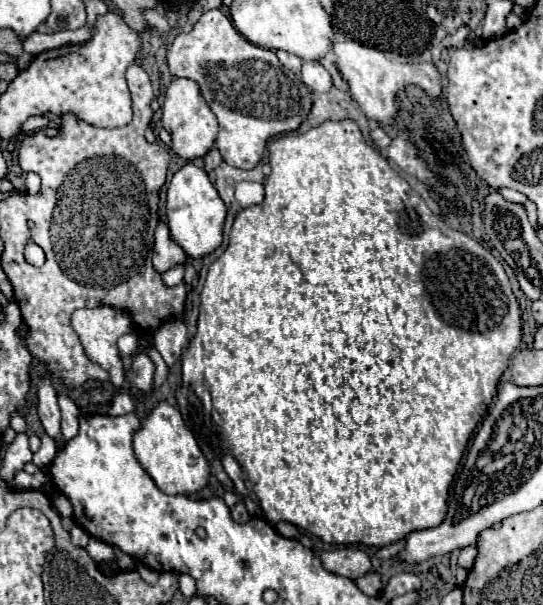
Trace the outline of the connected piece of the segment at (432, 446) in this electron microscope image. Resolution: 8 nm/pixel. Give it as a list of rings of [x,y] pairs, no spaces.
[[[328,120],[324,124],[320,124],[318,128],[312,128],[304,134],[286,134],[280,138],[272,140],[270,144],[270,166],[272,166],[272,174],[268,176],[268,182],[264,182],[266,188],[266,198],[260,206],[250,208],[250,210],[240,210],[240,214],[234,220],[232,232],[230,232],[230,244],[228,248],[222,252],[222,256],[218,260],[214,260],[208,268],[208,278],[202,290],[202,304],[200,304],[200,316],[198,316],[198,330],[196,336],[190,340],[190,346],[186,350],[186,354],[182,356],[182,378],[184,382],[188,382],[192,386],[192,390],[196,392],[196,396],[202,400],[203,408],[210,413],[214,418],[214,422],[220,426],[222,430],[222,438],[226,440],[232,456],[240,462],[240,466],[244,468],[248,480],[252,482],[252,490],[256,492],[260,506],[264,510],[264,516],[276,524],[280,520],[286,520],[314,536],[318,536],[320,540],[324,540],[326,544],[364,544],[364,546],[388,546],[394,544],[402,538],[406,538],[410,532],[414,530],[426,530],[426,528],[434,528],[438,526],[448,512],[448,488],[454,480],[454,474],[458,470],[458,464],[466,452],[468,440],[474,433],[478,425],[481,423],[487,413],[487,406],[492,402],[492,399],[497,394],[497,386],[502,376],[502,372],[508,368],[508,358],[512,356],[512,352],[518,348],[520,340],[522,340],[522,318],[520,318],[520,306],[518,300],[514,298],[512,290],[510,290],[510,280],[504,272],[504,268],[500,266],[500,262],[490,254],[490,250],[486,250],[484,246],[480,246],[474,238],[448,228],[444,224],[444,220],[434,214],[428,204],[422,200],[420,194],[416,194],[410,184],[404,180],[404,176],[380,154],[376,152],[372,146],[368,146],[362,140],[362,132],[358,128],[356,122],[352,120]]]

